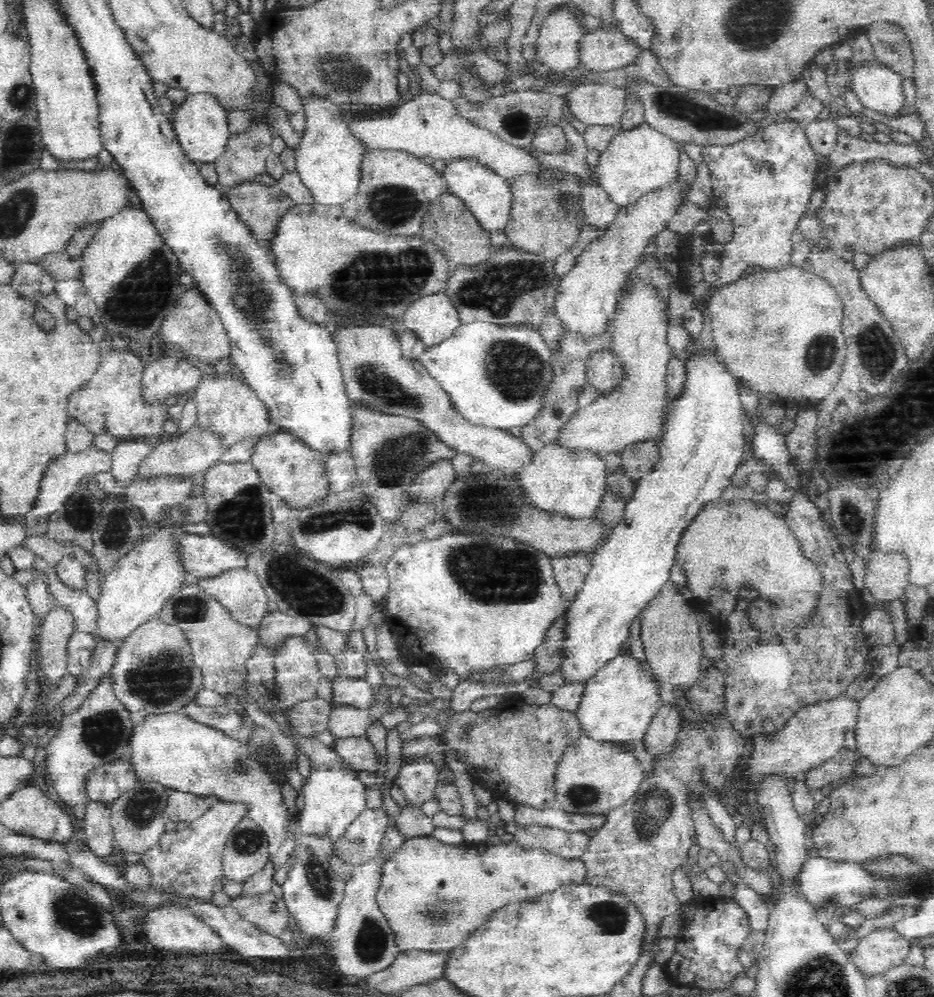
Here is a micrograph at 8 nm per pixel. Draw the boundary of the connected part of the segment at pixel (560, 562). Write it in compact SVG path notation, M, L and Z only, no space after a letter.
M577 550L561 557L552 557L551 560L564 600L574 600L591 574L593 565L590 555Z

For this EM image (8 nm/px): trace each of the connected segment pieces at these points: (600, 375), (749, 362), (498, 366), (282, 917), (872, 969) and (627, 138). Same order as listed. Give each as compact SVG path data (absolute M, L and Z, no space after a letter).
M612 350L591 354L584 367L587 382L594 386L596 394L608 394L623 378L620 361Z
M790 262L779 269L760 269L747 278L737 278L722 286L708 304L708 318L715 340L716 357L732 377L745 383L758 395L773 399L817 403L828 397L840 381L845 359L843 302L836 287L826 277Z
M477 320L467 322L448 338L434 346L429 346L419 359L428 372L441 384L449 396L452 408L464 419L464 423L474 427L487 427L509 431L513 427L523 428L536 418L542 389L551 377L549 360L551 348L539 329L528 322L493 323Z
M272 891L242 892L236 898L232 898L231 908L236 910L243 920L252 922L276 936L280 936L289 924L290 914L287 904L283 898L274 895Z
M874 928L859 940L852 960L864 976L874 976L904 963L910 948L910 941L895 928Z
M645 120L631 127L619 128L600 152L598 173L602 188L618 206L635 201L644 191L669 183L678 172L679 145Z

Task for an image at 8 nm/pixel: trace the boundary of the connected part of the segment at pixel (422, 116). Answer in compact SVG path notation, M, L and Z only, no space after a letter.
M426 93L414 99L398 104L390 114L372 115L370 117L352 117L350 112L344 114L344 119L350 123L350 129L364 139L366 148L400 147L418 157L430 156L434 160L456 155L478 155L482 161L490 163L509 180L516 174L530 169L537 171L540 165L524 148L510 144L489 130L478 128L469 120L458 116L454 103L438 94Z

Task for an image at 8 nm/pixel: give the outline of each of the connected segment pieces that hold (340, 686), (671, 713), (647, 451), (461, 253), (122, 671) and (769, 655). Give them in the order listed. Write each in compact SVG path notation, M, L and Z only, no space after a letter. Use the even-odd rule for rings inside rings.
M338 677L333 682L334 705L350 706L354 709L367 710L373 702L373 692L370 683L364 678L349 679Z
M660 701L656 712L651 716L644 738L644 743L652 756L669 749L676 734L679 718L675 704Z
M655 439L634 442L621 451L621 467L634 483L652 472L658 459L659 447Z
M449 192L440 194L431 202L423 222L422 237L432 239L454 264L468 263L468 266L472 266L487 259L495 250L490 239L491 232L479 222L461 198Z
M157 616L149 618L136 629L131 630L124 638L123 644L117 650L115 662L112 667L114 679L116 679L116 695L122 703L131 711L146 711L147 714L158 714L158 712L178 712L186 702L193 700L202 690L203 674L200 668L194 666L192 660L191 646L184 631L176 625L162 622ZM182 685L188 685L188 690L182 690Z
M806 488L800 495L794 495L784 516L792 531L793 537L798 541L804 559L816 567L818 571L820 590L817 592L815 603L807 614L807 619L797 627L770 631L772 642L764 636L764 631L756 632L724 632L724 638L720 640L720 660L723 663L725 677L725 700L723 712L728 715L734 728L744 737L750 738L756 733L772 732L780 730L786 722L798 712L802 706L824 700L826 697L845 692L849 682L854 680L862 670L865 656L873 645L868 639L868 634L862 629L862 620L867 615L868 605L862 599L861 591L854 587L852 570L839 551L838 537L835 535L827 519L822 519L819 509L812 503ZM754 646L764 646L764 660L762 666L766 670L760 670L760 658L746 654L748 649Z

